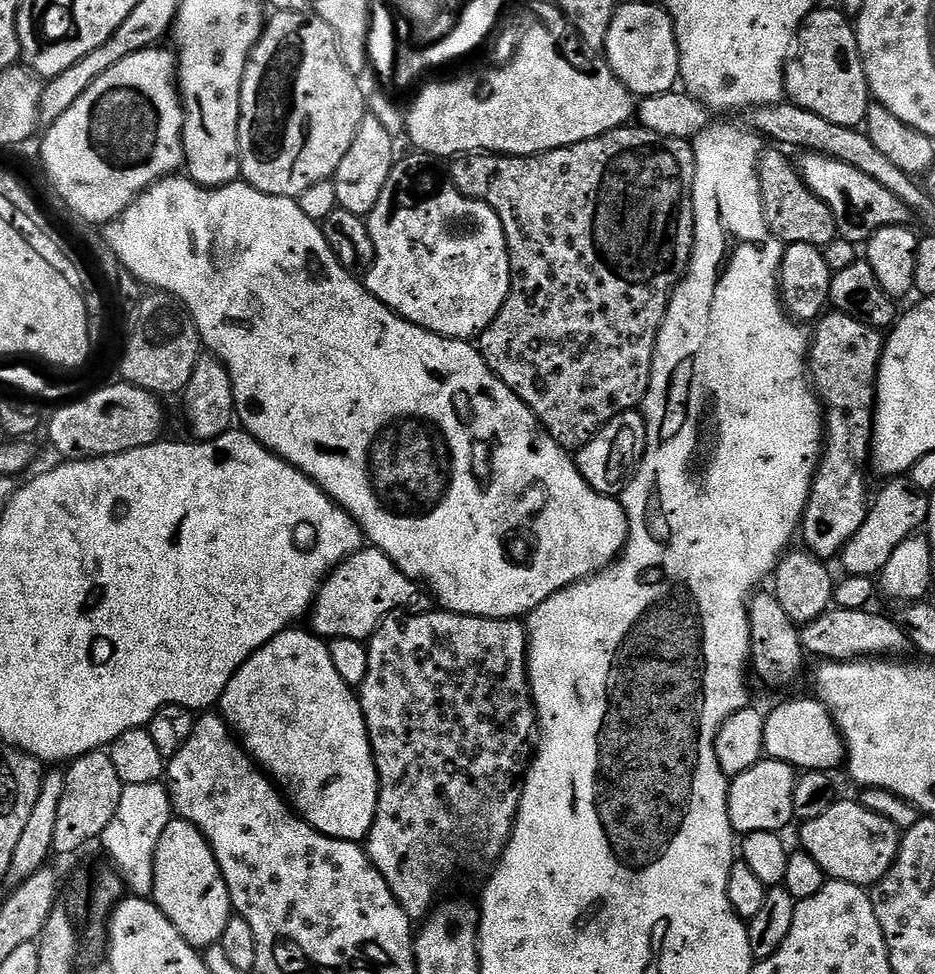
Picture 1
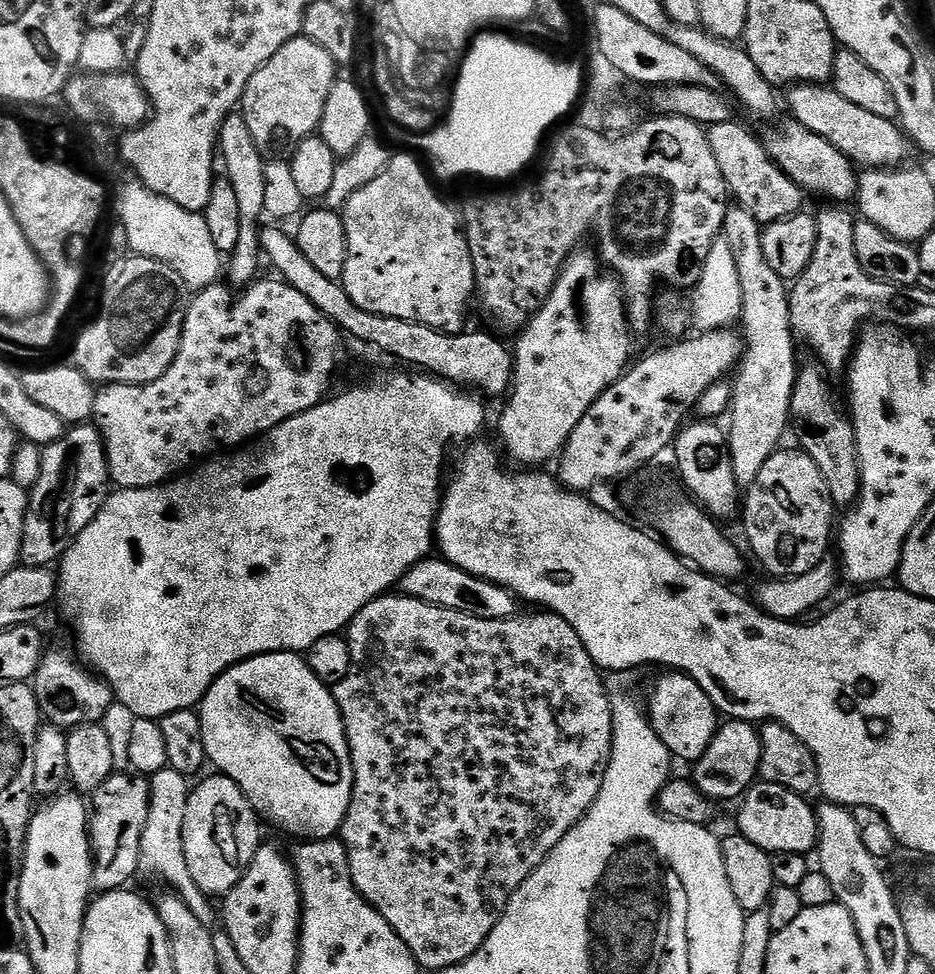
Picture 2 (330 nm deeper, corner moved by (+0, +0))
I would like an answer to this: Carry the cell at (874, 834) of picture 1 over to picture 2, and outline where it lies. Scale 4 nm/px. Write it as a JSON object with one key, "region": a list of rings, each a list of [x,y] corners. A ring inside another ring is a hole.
{"region":[[[756,782],[748,789],[739,801],[740,805],[740,828],[739,835],[750,838],[754,846],[762,846],[767,852],[803,852],[811,853],[816,846],[818,834],[818,822],[816,821],[816,808],[808,805],[803,795],[794,790],[786,790],[786,786],[777,784],[765,784]]]}

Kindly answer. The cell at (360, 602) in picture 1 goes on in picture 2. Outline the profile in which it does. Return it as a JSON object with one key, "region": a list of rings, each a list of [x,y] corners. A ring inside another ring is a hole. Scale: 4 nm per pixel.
{"region":[[[443,558],[420,560],[400,579],[399,591],[410,598],[418,598],[427,604],[442,606],[450,610],[458,610],[462,614],[470,614],[474,618],[487,620],[508,620],[517,615],[517,597],[489,580],[478,578],[458,566],[454,566]]]}

